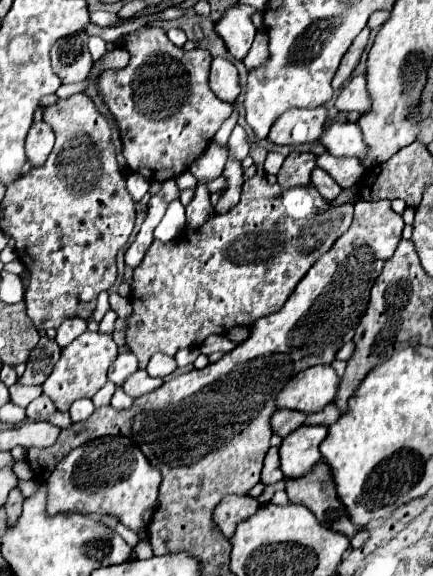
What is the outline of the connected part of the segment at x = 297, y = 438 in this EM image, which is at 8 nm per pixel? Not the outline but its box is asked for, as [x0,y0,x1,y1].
[279,425,327,477]

